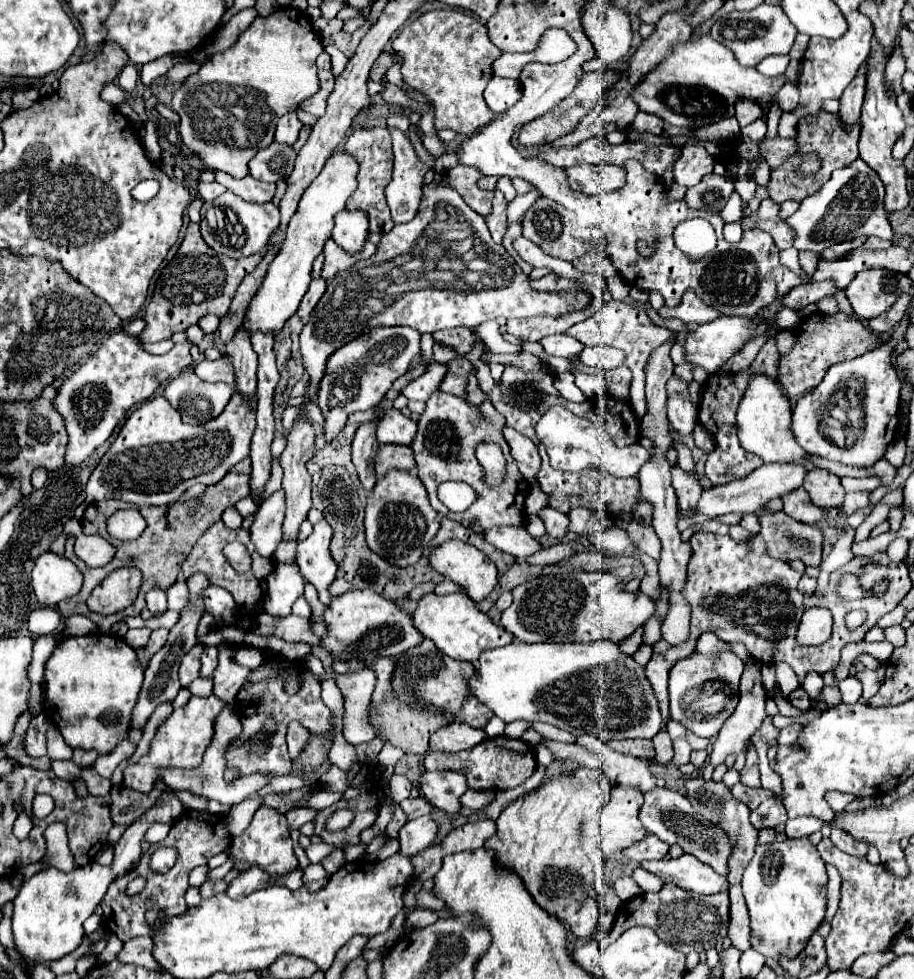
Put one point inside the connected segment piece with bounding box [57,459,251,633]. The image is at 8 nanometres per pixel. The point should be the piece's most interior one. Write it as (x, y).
(171, 531)

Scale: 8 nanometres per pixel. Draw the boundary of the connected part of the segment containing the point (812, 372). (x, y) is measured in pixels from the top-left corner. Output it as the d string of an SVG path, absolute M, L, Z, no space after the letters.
M841 311L837 315L815 313L805 317L797 327L797 335L799 335L797 345L787 355L781 357L781 365L779 365L779 379L789 397L799 397L807 389L819 385L831 365L841 361L851 361L881 343L879 337L873 331L869 331L861 321L851 319Z

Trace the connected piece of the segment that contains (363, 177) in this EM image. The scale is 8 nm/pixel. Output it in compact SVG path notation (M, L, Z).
M357 129L347 137L345 151L359 163L359 173L357 173L357 189L355 193L347 199L347 211L365 211L369 219L369 231L371 233L387 233L393 229L393 221L389 215L389 207L385 203L385 187L391 181L393 173L393 155L391 151L391 137L379 135L379 131L365 131Z

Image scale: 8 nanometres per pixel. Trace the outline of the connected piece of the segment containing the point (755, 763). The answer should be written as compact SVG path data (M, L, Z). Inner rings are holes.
M751 745L747 749L747 761L741 771L741 781L749 787L761 787L761 783L759 783L759 757L755 751L755 745Z

